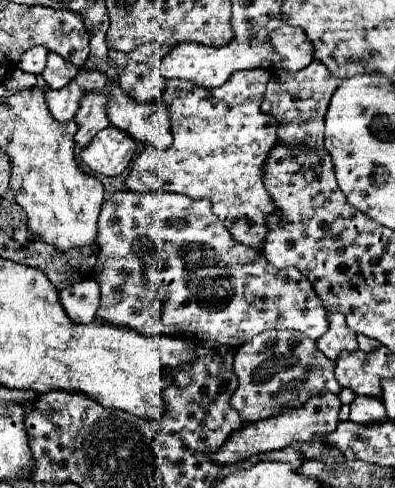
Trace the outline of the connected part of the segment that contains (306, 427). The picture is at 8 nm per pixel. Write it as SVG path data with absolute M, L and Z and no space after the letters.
M322 392L320 396L312 396L300 408L286 408L284 412L280 412L280 416L270 416L264 420L258 420L256 424L246 424L240 432L232 432L228 436L228 440L220 446L220 450L208 458L218 466L220 464L238 464L260 452L282 450L282 448L290 446L292 442L308 442L314 436L330 434L336 430L336 424L340 422L340 418L338 418L340 406L342 406L342 402L340 402L338 394Z

